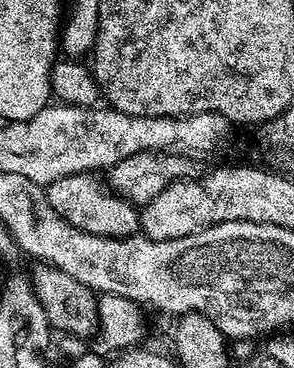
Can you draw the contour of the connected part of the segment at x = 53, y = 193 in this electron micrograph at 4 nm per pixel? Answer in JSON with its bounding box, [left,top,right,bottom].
[47,173,141,237]

